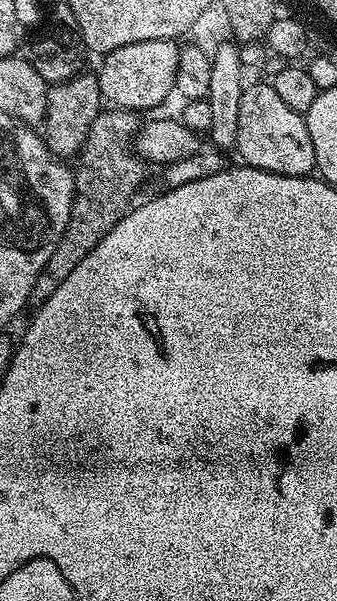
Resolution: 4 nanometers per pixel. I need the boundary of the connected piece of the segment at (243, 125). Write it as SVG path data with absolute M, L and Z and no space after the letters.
M254 82L245 87L240 96L240 116L236 120L236 128L234 129L234 146L243 163L253 166L255 170L267 170L273 174L283 174L289 178L305 178L315 173L316 152L312 148L312 136L308 136L308 128L306 127L305 117L296 112L292 112L292 108L288 108L288 104L284 104L284 100L280 100L280 95L276 93L276 88L269 82Z

